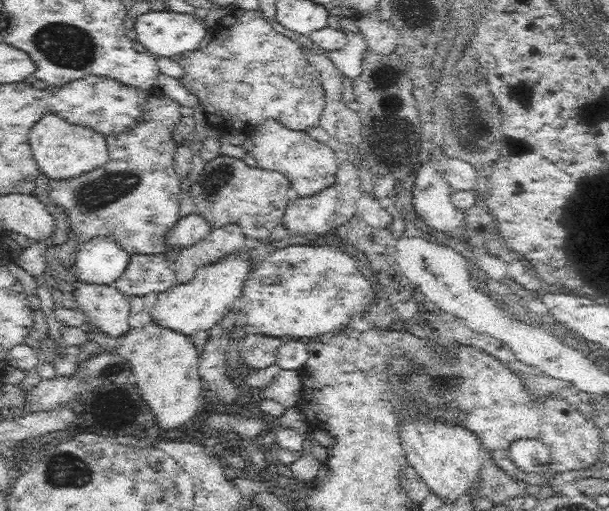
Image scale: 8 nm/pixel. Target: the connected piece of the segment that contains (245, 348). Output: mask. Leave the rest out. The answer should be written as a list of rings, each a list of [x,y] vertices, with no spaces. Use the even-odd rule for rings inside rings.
[[[247,333],[240,341],[239,354],[250,368],[261,370],[271,365],[276,366],[276,354],[282,344],[281,337]]]

